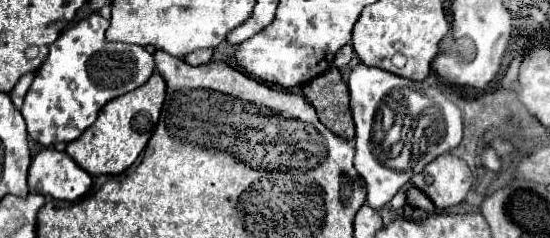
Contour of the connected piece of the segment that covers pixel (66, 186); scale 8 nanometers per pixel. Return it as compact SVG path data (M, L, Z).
M55 149L39 151L33 157L27 173L31 193L49 195L63 201L81 199L89 191L91 183L93 179L87 171L77 167L67 153L59 153Z

